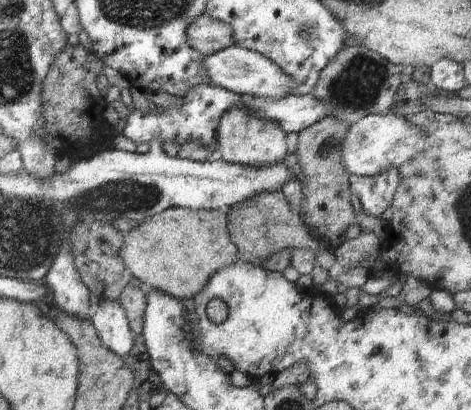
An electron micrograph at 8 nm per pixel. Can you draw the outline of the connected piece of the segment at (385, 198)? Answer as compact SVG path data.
M397 167L374 177L351 175L348 179L350 193L358 197L366 215L383 218L383 212L386 212L393 202L400 178Z

